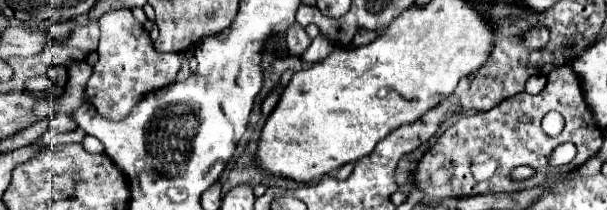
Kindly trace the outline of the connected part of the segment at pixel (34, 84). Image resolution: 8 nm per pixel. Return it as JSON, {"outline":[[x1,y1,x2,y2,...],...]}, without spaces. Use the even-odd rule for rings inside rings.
{"outline":[[47,77,31,78,27,80,25,86,28,91,32,92,46,91,52,86,52,82]]}

